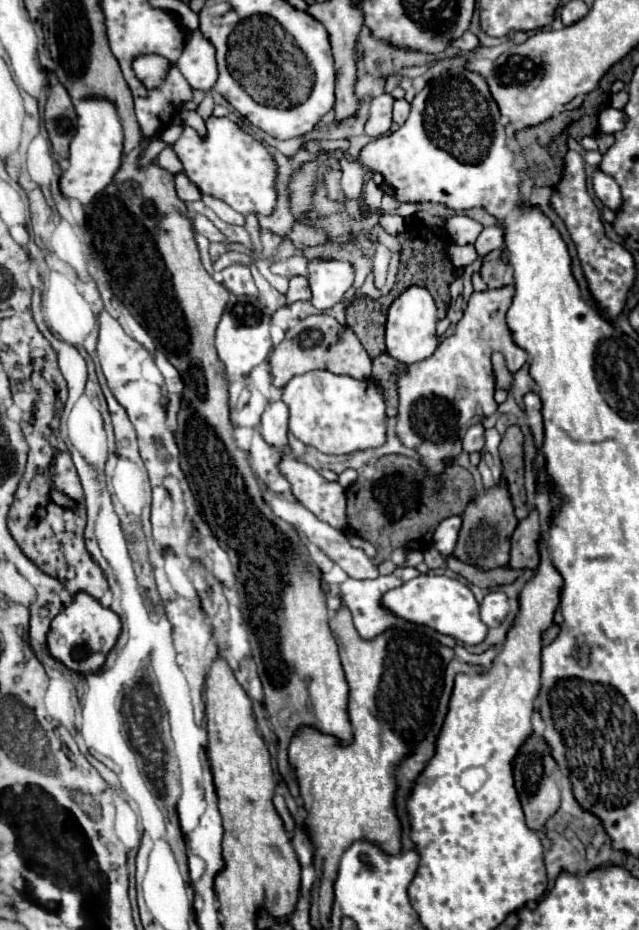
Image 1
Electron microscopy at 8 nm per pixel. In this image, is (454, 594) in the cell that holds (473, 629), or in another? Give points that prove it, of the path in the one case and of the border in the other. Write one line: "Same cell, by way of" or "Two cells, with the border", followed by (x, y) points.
Same cell, by way of (467, 620)

